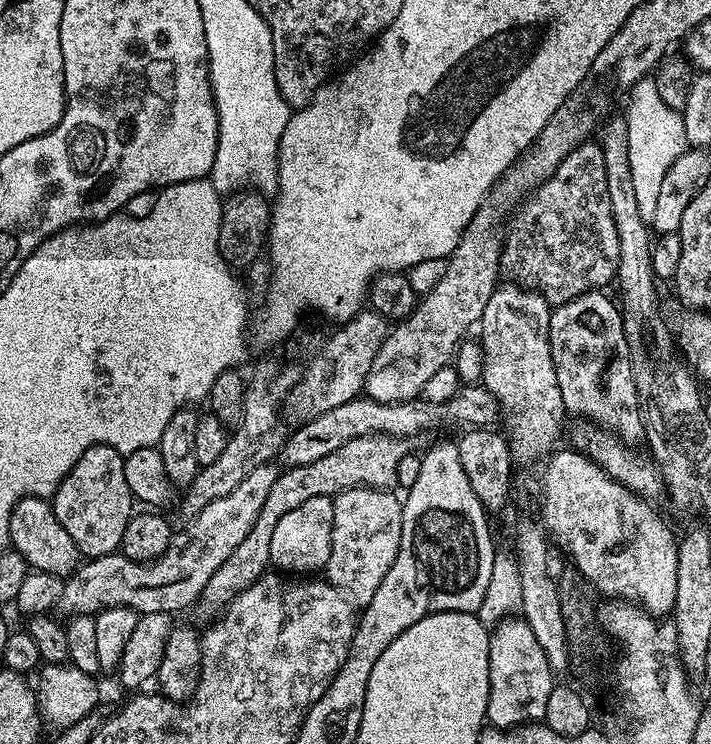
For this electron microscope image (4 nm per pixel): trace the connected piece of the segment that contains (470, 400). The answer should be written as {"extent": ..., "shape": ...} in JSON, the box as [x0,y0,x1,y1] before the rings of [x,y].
{"extent":[278,382,498,468],"shape":[[[476,382],[461,387],[460,391],[454,394],[454,398],[437,404],[426,402],[422,398],[397,404],[383,404],[377,400],[357,398],[342,406],[334,406],[334,410],[326,410],[326,414],[314,418],[309,425],[287,433],[284,445],[278,453],[278,460],[281,460],[280,464],[284,468],[297,468],[310,462],[318,462],[318,458],[326,458],[326,454],[338,450],[338,446],[346,446],[346,442],[362,438],[366,434],[381,432],[387,436],[413,438],[412,436],[418,435],[419,432],[426,432],[439,424],[464,424],[463,426],[482,428],[495,425],[497,420],[498,405],[494,394],[490,394],[488,388]]]}

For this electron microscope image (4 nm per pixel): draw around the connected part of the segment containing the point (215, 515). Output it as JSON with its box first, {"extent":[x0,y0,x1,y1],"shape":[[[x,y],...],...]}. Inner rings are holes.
{"extent":[59,463,279,618],"shape":[[[273,463],[260,464],[250,472],[226,498],[218,498],[218,502],[210,502],[202,514],[198,514],[194,519],[187,521],[183,526],[184,529],[177,531],[173,535],[170,546],[162,553],[157,560],[143,561],[131,560],[126,558],[119,551],[110,553],[108,556],[98,556],[81,563],[71,576],[64,580],[64,593],[60,599],[59,611],[65,612],[65,617],[71,618],[76,616],[92,616],[102,608],[133,608],[135,612],[141,614],[158,614],[166,612],[177,614],[183,608],[191,609],[196,601],[200,599],[202,590],[206,582],[238,550],[238,542],[250,534],[250,526],[254,526],[257,521],[258,513],[262,510],[262,505],[266,502],[266,497],[270,494],[270,489],[274,486],[279,476],[279,469],[273,467]]]}

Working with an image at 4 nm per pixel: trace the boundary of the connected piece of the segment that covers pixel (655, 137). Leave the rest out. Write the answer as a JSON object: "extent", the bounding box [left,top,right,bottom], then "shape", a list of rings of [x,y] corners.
{"extent":[622,79,690,222],"shape":[[[655,79],[639,80],[630,90],[631,96],[628,113],[624,112],[622,117],[629,128],[630,173],[631,181],[634,182],[638,210],[641,211],[642,219],[648,222],[657,209],[662,178],[670,170],[670,166],[674,165],[675,160],[690,147],[686,140],[686,126],[683,125],[681,112],[670,110],[670,106],[662,102]]]}

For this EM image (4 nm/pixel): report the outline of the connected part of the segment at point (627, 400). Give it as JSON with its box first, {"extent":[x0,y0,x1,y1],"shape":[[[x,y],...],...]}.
{"extent":[550,290,645,446],"shape":[[[604,290],[583,292],[578,298],[551,309],[550,354],[565,413],[589,416],[595,427],[611,432],[625,445],[636,446],[632,444],[640,444],[645,437],[632,373],[632,354],[623,332],[621,305],[606,293]]]}

